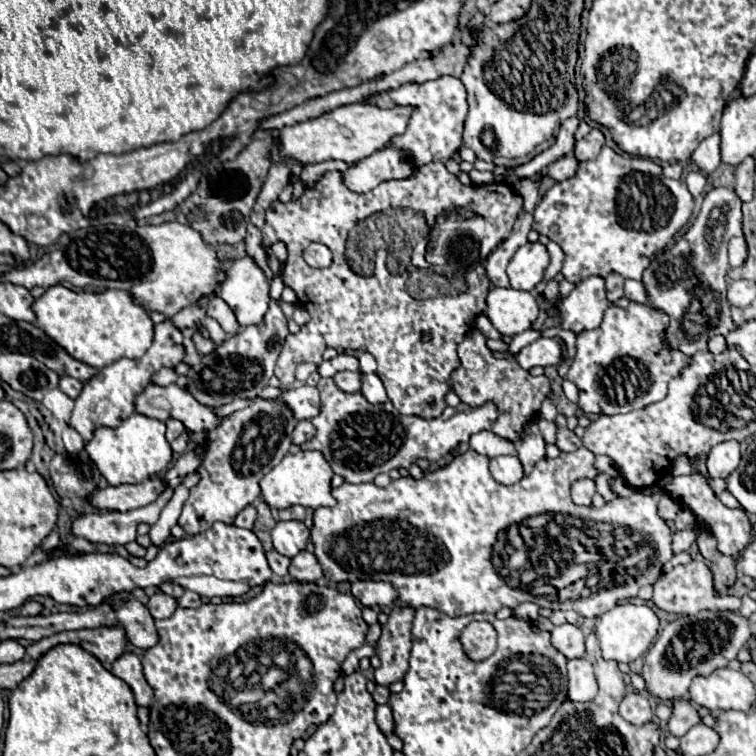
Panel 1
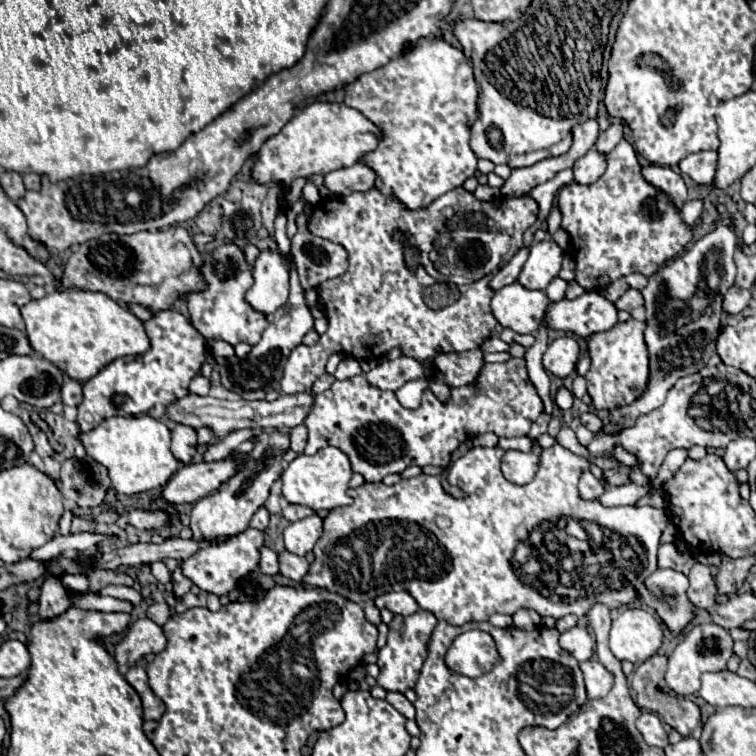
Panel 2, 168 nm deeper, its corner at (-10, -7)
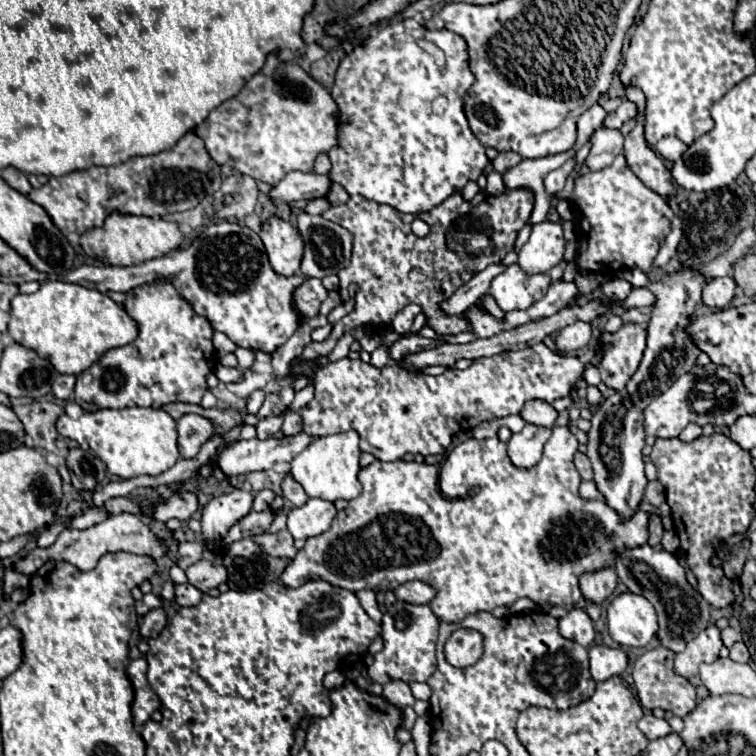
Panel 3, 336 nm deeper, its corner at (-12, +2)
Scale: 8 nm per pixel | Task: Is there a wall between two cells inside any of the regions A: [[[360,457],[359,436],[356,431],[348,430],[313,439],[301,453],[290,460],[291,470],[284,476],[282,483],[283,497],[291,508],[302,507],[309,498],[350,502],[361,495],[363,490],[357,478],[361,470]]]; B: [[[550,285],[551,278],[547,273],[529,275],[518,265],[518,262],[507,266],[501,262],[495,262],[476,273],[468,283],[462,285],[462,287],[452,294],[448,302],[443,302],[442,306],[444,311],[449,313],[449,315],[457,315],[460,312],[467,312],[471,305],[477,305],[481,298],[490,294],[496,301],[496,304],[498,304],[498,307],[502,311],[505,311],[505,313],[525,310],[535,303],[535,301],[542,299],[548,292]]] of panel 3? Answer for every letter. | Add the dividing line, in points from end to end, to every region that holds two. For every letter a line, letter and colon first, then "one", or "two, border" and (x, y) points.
A: two, border (289, 472), (300, 485), (309, 497)
B: two, border (507, 266), (490, 283), (487, 290), (488, 293)

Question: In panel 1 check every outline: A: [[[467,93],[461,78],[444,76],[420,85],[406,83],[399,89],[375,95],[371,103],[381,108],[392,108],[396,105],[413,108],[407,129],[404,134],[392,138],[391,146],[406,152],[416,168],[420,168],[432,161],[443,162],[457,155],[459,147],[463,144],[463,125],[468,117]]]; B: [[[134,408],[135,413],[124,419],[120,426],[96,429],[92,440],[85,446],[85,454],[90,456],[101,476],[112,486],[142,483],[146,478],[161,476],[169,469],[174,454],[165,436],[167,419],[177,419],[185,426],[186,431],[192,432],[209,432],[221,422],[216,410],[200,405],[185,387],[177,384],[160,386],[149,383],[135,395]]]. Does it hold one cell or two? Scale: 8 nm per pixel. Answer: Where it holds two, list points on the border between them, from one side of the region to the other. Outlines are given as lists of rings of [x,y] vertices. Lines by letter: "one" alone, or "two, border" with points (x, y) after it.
A: one
B: two, border (135, 412), (137, 411), (164, 422)

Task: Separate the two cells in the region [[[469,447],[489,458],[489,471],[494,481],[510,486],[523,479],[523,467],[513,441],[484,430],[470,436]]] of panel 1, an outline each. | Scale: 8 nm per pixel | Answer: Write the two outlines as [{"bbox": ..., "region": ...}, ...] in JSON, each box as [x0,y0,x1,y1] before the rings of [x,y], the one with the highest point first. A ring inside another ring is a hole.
[{"bbox":[469,430,518,458],"region":[[[491,430],[480,431],[480,433],[470,436],[469,447],[488,458],[518,456],[513,441],[498,437]]]},{"bbox":[489,456,523,485],"region":[[[499,456],[489,458],[489,471],[502,485],[514,485],[523,479],[523,467],[517,456]]]}]

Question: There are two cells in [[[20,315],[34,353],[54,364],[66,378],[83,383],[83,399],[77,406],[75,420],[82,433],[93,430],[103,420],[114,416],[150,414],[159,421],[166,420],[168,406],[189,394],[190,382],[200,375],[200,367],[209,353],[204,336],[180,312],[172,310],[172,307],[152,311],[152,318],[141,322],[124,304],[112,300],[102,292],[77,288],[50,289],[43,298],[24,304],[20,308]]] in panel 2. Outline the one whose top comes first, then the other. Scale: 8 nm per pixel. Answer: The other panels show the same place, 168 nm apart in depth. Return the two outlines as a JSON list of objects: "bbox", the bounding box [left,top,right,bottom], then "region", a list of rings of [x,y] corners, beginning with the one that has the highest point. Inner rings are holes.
[{"bbox":[20,288,150,383],"region":[[[77,288],[50,289],[43,298],[30,300],[28,304],[24,304],[20,308],[20,315],[22,326],[25,327],[26,336],[34,353],[54,364],[66,375],[66,378],[80,383],[86,383],[113,360],[121,356],[139,356],[150,348],[150,339],[139,318],[127,310],[124,304],[112,300],[102,292],[90,292],[90,290]]]},{"bbox":[75,307,209,433],"region":[[[172,307],[158,312],[152,311],[152,318],[147,322],[142,322],[142,325],[150,339],[150,348],[144,354],[121,356],[102,368],[96,376],[83,383],[83,399],[82,403],[77,406],[77,420],[75,420],[82,433],[93,430],[103,420],[114,416],[129,417],[150,414],[159,421],[166,420],[168,406],[174,404],[174,401],[186,397],[189,394],[191,380],[200,375],[200,367],[209,353],[206,347],[207,340],[180,312],[172,310]]]}]

